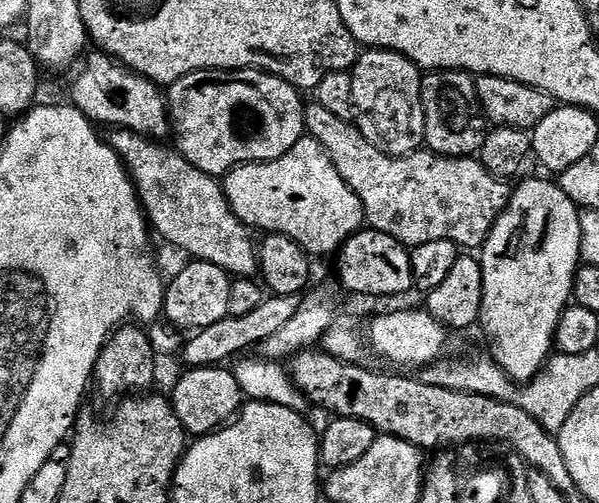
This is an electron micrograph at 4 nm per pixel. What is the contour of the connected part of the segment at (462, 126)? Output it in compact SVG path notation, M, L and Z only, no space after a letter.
M430 72L422 79L421 96L425 115L424 147L438 156L476 157L487 131L476 79L468 72Z

